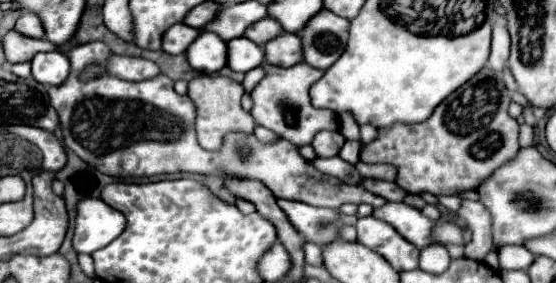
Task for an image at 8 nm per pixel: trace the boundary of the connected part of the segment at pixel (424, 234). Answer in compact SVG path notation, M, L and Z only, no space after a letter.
M385 203L373 211L373 217L395 227L399 235L417 247L431 243L431 227L435 223L431 219L425 219L415 207L409 207L405 203Z

